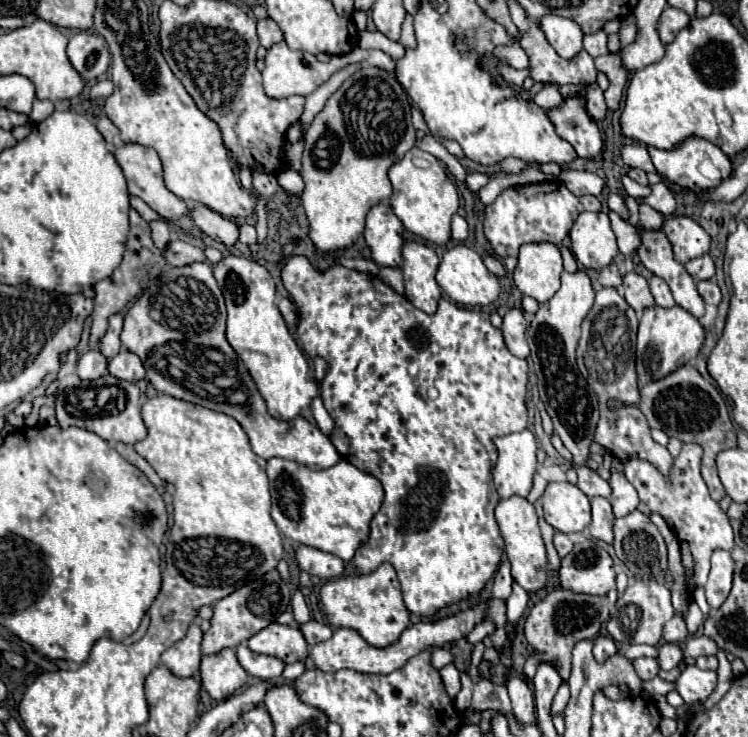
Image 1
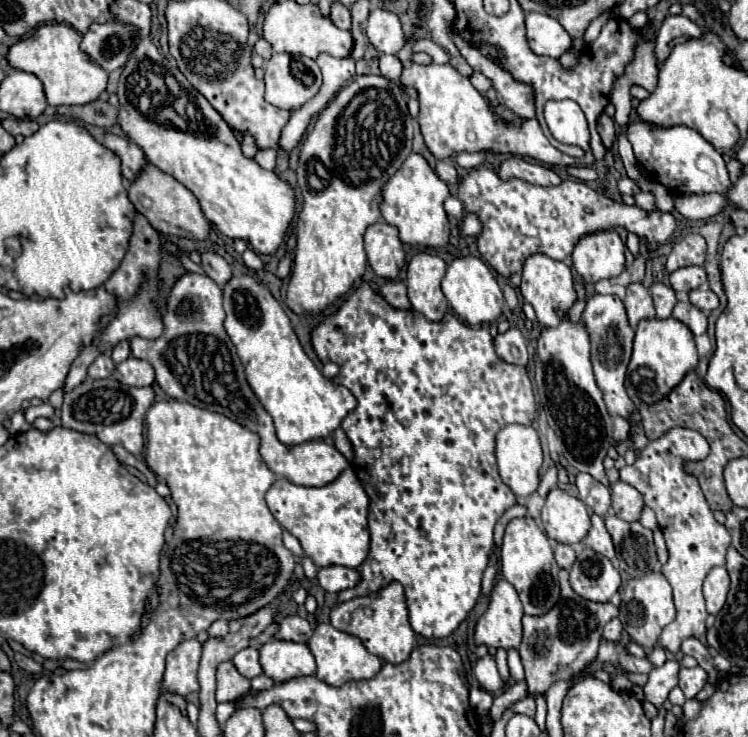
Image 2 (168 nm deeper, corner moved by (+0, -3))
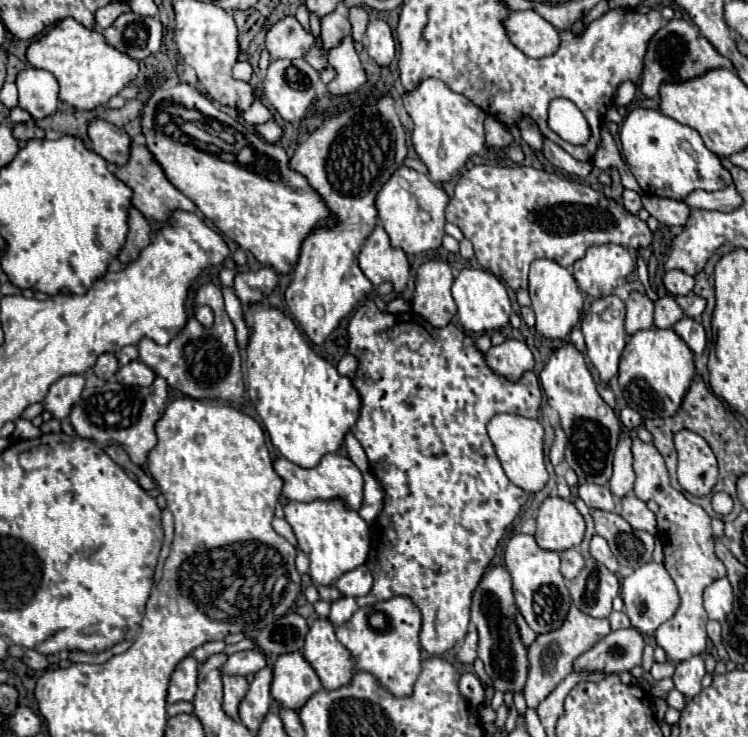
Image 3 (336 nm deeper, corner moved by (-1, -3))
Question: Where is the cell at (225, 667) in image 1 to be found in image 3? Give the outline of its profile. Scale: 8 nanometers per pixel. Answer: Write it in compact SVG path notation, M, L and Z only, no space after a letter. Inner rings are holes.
M224 674L222 682L224 682L224 702L222 702L224 712L230 718L238 720L238 704L248 690L248 682L244 676L230 676L230 674Z

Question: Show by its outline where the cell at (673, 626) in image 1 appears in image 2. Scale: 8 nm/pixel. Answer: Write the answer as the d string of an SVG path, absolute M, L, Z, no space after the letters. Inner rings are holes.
M669 430L657 440L651 440L635 458L631 466L623 466L621 480L633 488L637 488L649 508L655 510L659 528L665 536L665 544L669 550L669 560L661 568L663 576L669 580L673 588L673 598L677 606L677 618L663 628L659 636L659 644L675 654L681 648L685 638L703 638L705 636L705 600L703 600L703 580L713 566L725 564L725 552L731 544L731 536L725 526L717 524L713 512L705 496L701 494L697 478L683 470L683 462L705 460L709 454L709 444L695 430Z

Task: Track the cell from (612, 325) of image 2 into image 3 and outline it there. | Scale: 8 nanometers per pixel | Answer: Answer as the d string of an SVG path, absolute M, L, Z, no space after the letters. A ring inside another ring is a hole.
M610 294L610 296L604 296L604 298L594 300L592 306L588 308L588 312L584 312L582 322L580 322L582 334L586 338L586 356L590 358L592 366L596 368L598 382L602 386L608 386L610 384L610 378L618 376L618 360L620 360L620 354L622 354L622 350L626 346L624 316L626 316L624 302L618 296Z

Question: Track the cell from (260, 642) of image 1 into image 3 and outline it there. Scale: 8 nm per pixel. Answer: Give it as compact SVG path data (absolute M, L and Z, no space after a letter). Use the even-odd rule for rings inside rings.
M302 652L280 654L272 662L272 696L290 710L298 710L314 692L322 688L318 674Z

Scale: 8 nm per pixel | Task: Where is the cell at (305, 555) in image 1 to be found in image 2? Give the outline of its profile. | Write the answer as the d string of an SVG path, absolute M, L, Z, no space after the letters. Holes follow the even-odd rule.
M329 566L319 570L319 586L325 592L341 592L353 588L361 580L361 574L355 568L343 566Z

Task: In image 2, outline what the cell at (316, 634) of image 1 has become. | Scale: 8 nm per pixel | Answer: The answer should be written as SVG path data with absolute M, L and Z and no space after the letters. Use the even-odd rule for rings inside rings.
M295 614L295 616L287 616L279 622L279 630L275 632L275 638L305 644L311 638L311 634L313 634L313 630L311 630L309 622Z

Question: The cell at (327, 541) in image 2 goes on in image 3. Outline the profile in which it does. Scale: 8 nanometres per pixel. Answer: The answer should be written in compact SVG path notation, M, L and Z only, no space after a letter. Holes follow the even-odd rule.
M342 498L312 502L290 500L284 506L284 516L298 538L298 546L310 558L310 578L314 584L334 584L344 572L366 562L370 550L370 528Z

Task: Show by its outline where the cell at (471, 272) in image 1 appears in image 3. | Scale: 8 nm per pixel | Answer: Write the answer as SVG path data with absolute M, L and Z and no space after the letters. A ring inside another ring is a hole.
M482 268L460 270L460 274L454 278L454 284L452 284L452 298L458 306L458 320L462 328L474 334L504 328L512 314L510 298L504 284L492 272L486 272Z

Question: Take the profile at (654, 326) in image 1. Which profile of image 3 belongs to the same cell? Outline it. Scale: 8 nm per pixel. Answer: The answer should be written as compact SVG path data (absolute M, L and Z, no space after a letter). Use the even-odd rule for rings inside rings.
M648 328L632 334L620 358L618 382L624 400L642 418L664 418L678 410L694 376L694 354L672 328Z

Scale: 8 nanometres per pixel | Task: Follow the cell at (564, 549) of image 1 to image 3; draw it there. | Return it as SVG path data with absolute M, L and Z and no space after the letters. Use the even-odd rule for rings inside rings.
M564 550L560 552L560 558L562 558L562 574L566 580L572 580L578 576L578 572L582 570L584 566L584 558L580 552L576 550Z

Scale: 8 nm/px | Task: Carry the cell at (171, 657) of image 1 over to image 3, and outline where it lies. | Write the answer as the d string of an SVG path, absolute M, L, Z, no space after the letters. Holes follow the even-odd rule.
M186 656L174 670L168 686L168 702L180 702L180 700L192 700L198 686L198 662L194 656Z

